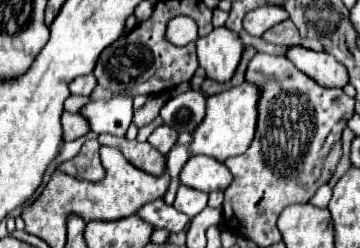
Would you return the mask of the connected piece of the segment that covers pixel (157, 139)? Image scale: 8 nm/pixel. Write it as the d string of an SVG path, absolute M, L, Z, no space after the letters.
M167 124L165 126L159 126L157 130L153 130L153 134L149 136L149 142L161 152L167 156L167 152L171 150L171 146L177 142L177 132L171 130Z

